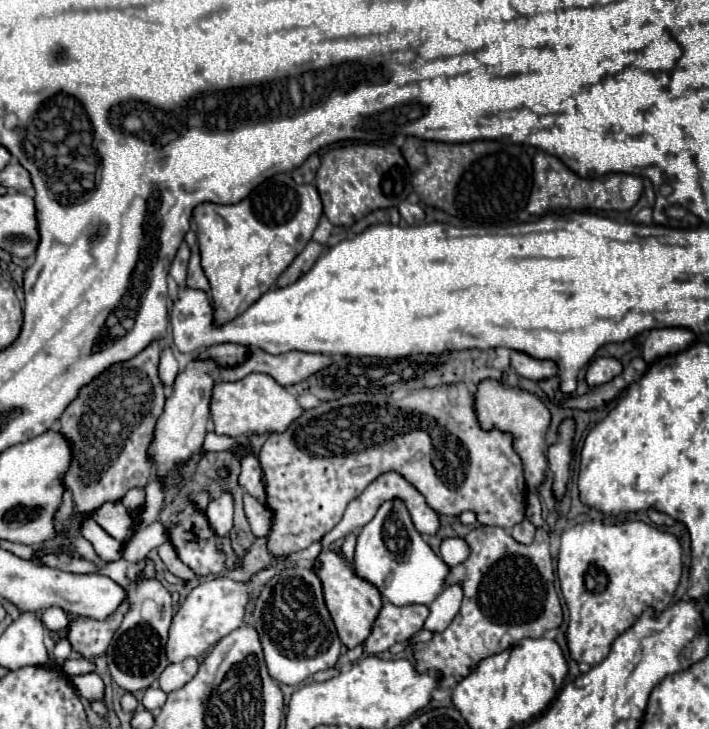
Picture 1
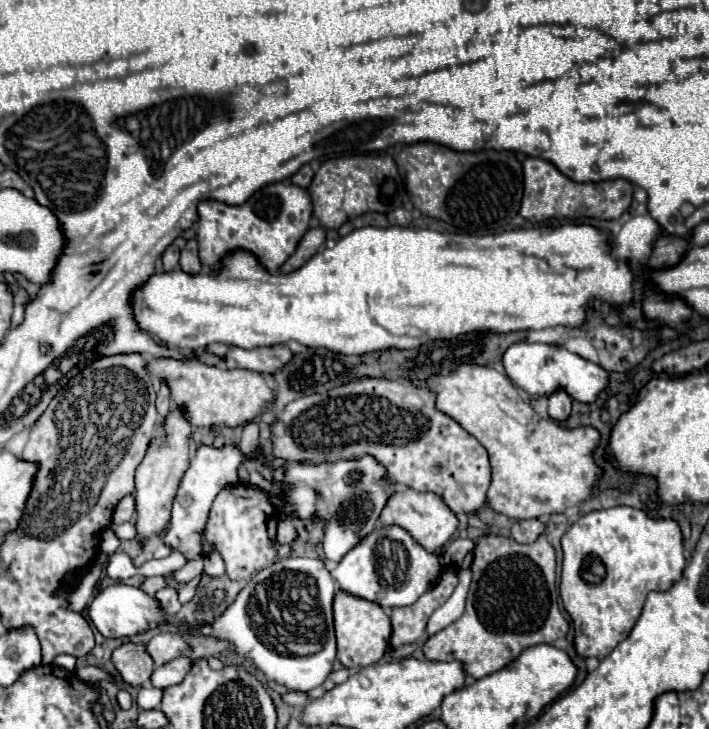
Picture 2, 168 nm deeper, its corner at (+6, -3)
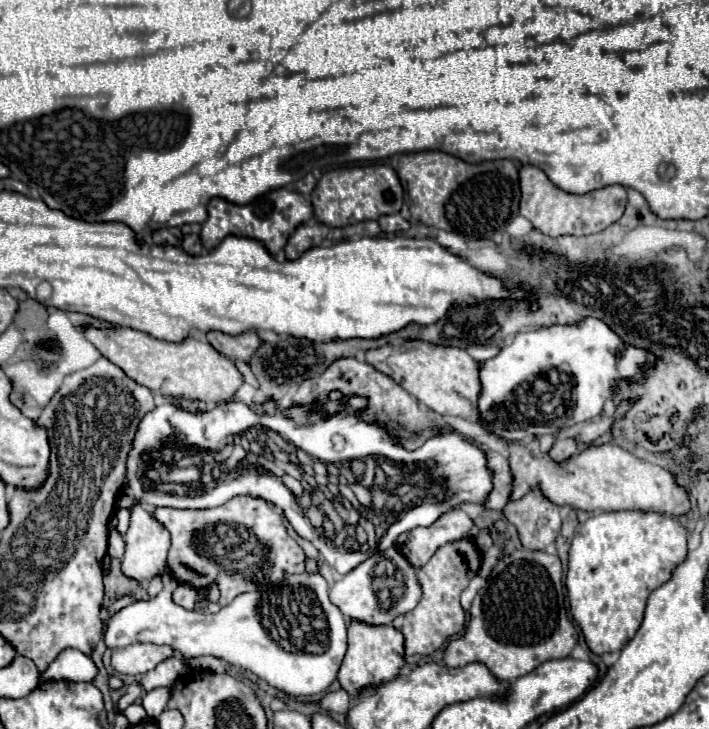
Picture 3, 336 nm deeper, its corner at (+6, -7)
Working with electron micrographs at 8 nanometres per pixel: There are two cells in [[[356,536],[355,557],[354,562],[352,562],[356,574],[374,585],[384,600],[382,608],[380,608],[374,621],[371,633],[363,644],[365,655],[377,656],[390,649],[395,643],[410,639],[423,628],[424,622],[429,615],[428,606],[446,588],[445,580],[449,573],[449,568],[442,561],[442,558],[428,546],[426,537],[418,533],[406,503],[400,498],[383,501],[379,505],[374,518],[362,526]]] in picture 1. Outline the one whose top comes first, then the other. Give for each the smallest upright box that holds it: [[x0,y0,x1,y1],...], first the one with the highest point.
[[354,498,449,606],[364,600,428,656]]

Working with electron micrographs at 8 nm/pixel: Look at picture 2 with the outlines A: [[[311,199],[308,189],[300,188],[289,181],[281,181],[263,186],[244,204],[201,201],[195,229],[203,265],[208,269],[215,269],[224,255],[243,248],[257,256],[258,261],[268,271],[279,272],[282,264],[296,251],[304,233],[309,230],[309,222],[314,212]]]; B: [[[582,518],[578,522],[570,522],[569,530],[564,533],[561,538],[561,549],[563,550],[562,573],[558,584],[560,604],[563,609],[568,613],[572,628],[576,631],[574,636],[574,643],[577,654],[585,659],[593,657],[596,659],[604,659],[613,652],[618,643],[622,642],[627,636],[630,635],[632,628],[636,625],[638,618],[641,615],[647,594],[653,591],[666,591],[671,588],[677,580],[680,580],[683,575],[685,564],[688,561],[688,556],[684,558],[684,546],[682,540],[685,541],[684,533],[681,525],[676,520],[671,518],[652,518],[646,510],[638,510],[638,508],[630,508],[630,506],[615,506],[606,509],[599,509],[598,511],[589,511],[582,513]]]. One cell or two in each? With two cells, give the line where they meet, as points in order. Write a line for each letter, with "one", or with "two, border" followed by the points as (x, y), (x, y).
A: one
B: one

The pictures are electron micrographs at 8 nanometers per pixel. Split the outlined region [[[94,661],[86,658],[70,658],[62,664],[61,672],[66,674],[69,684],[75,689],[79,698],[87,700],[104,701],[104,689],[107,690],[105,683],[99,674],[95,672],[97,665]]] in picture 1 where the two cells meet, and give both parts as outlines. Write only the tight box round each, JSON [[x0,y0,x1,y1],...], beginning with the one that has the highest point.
[[61,658,97,676],[67,672,107,701]]

